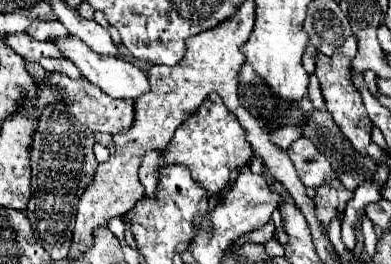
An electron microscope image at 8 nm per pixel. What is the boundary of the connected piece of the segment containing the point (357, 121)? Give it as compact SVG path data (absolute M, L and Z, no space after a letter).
M350 36L340 48L336 48L336 52L332 56L324 56L324 54L316 54L316 70L314 74L320 80L320 88L322 88L322 96L326 102L326 108L330 110L334 122L338 124L338 128L342 130L342 134L350 140L350 144L364 154L368 144L370 144L370 132L372 132L372 122L368 120L366 108L360 100L360 94L352 88L352 82L348 80L348 72L350 72L350 60L356 54L356 38Z

